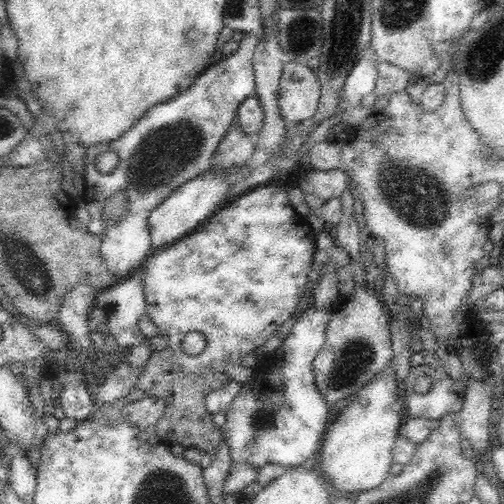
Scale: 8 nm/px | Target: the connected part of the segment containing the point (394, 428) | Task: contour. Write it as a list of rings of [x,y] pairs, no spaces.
[[[393,366],[375,374],[356,394],[350,412],[348,408],[340,412],[332,426],[325,430],[320,468],[330,488],[355,494],[368,492],[378,488],[387,477],[393,463],[392,447],[402,431],[402,409],[405,406],[399,398],[398,384]]]

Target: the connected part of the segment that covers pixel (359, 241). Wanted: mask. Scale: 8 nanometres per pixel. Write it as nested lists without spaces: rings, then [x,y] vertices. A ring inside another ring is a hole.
[[[349,188],[342,194],[341,200],[341,219],[336,226],[335,246],[342,250],[346,250],[351,258],[358,260],[358,252],[363,249],[364,241],[356,217],[354,217],[354,196]]]

